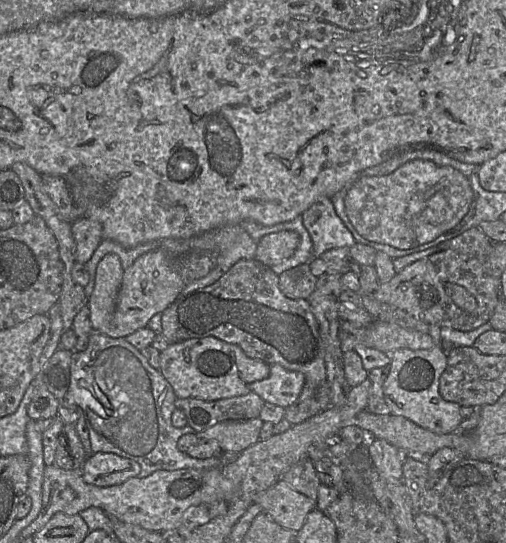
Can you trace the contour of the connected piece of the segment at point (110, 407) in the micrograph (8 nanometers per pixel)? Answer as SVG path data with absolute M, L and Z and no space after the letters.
M91 332L86 350L73 351L70 386L64 398L79 407L80 415L83 416L89 430L92 452L115 453L136 461L141 466L138 477L147 477L157 470L221 468L219 457L197 459L178 449L179 438L195 431L188 424L182 428L176 428L172 424L172 413L176 409L177 398L172 386L158 369L149 364L141 351L124 337L112 338L101 332Z

